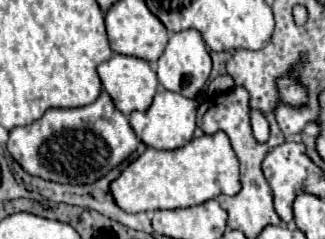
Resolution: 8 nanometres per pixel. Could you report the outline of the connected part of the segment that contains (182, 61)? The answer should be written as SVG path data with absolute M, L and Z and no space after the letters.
M186 29L186 31L180 31L180 33L172 33L164 53L156 61L156 73L158 73L160 85L168 91L180 93L180 95L190 97L190 99L200 93L200 89L204 87L204 83L210 77L210 71L212 71L210 53L208 53L208 47L206 47L202 35L196 29Z

